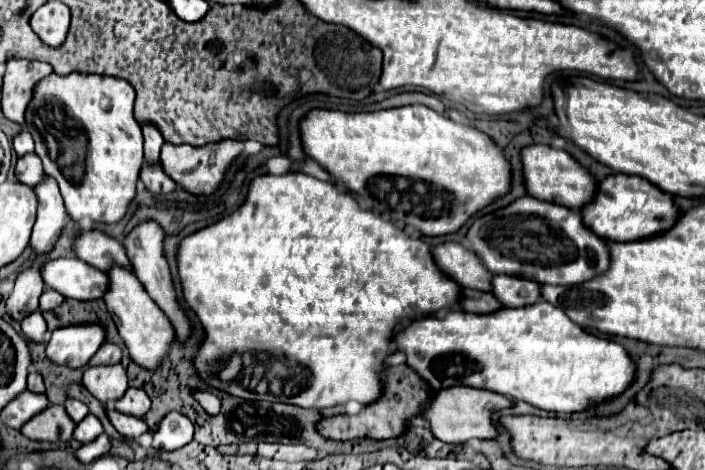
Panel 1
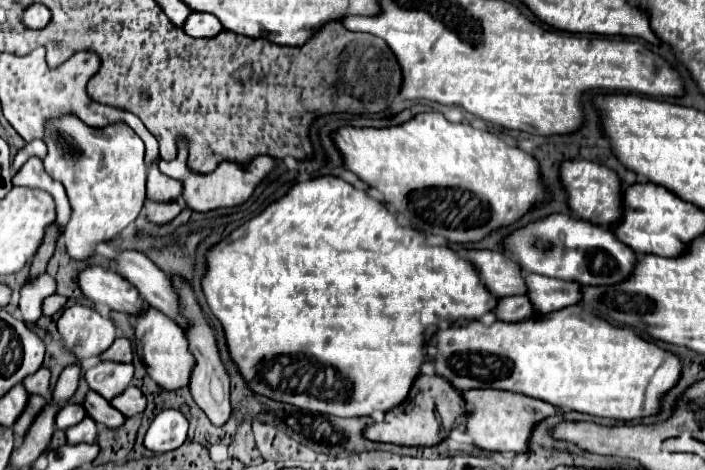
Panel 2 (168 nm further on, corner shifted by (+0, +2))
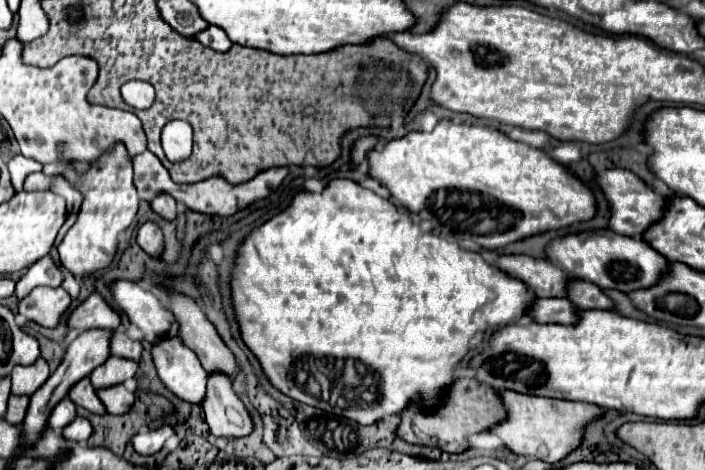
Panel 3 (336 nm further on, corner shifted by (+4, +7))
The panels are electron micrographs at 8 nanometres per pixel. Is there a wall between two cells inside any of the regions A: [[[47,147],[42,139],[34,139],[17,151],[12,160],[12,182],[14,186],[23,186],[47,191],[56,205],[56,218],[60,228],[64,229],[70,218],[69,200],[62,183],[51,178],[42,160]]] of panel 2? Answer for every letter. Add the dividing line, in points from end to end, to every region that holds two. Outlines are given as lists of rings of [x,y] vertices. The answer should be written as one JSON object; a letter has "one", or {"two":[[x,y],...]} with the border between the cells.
{"A":{"two":[[42,159],[39,156],[32,155],[13,172]]}}

